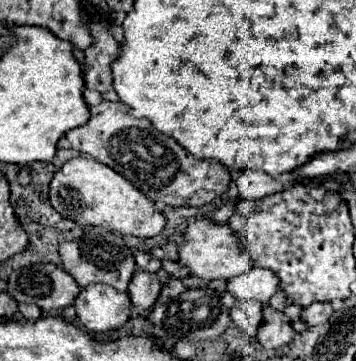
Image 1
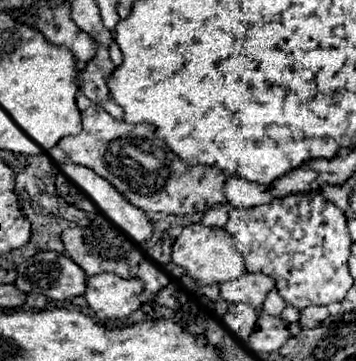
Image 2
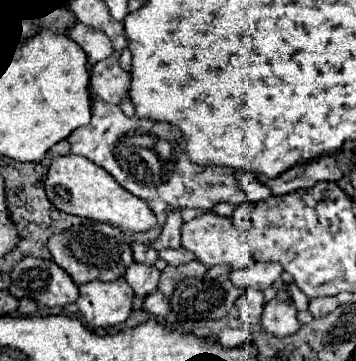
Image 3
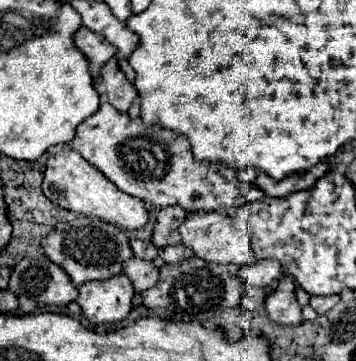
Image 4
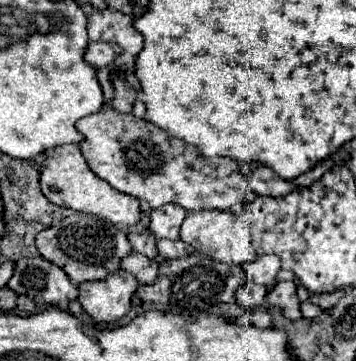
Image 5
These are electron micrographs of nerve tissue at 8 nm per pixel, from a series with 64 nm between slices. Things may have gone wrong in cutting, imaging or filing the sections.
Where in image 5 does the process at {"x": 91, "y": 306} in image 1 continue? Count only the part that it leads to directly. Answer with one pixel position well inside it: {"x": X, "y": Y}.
{"x": 106, "y": 301}

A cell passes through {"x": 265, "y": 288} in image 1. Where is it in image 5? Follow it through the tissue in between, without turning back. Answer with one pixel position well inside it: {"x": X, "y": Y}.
{"x": 264, "y": 271}

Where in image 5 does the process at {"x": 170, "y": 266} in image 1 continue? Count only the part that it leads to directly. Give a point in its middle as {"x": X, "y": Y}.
{"x": 169, "y": 249}

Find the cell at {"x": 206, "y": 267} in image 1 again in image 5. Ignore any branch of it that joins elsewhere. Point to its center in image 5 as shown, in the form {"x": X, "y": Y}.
{"x": 210, "y": 232}

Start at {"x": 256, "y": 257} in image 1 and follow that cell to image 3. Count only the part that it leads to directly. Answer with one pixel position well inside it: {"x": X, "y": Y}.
{"x": 314, "y": 234}

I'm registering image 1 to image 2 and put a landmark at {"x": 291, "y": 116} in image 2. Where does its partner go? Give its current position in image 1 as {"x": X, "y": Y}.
{"x": 297, "y": 110}

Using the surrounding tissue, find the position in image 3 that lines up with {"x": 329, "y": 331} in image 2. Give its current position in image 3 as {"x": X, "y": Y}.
{"x": 336, "y": 324}

